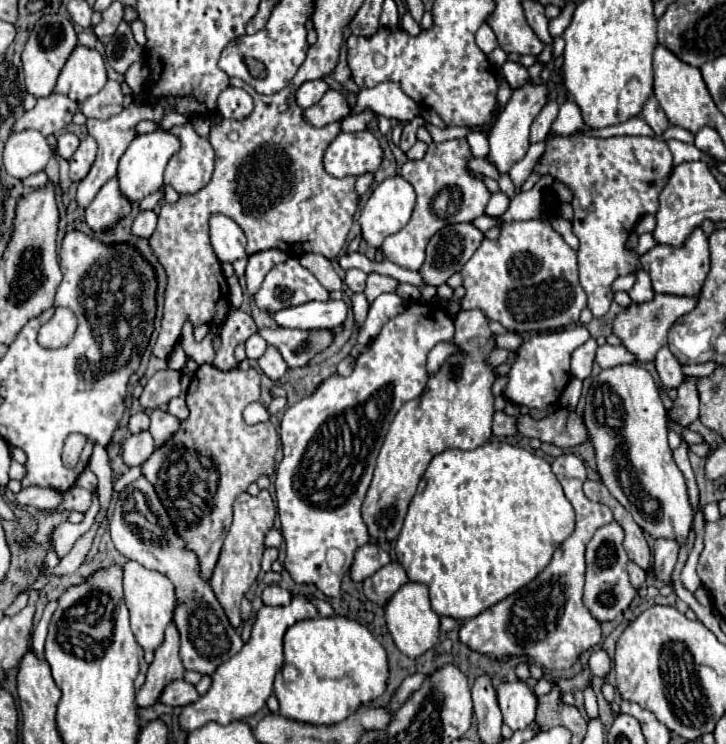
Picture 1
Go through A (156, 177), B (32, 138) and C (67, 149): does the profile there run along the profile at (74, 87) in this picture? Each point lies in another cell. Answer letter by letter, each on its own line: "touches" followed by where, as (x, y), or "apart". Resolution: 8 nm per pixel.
A: apart
B: apart
C: apart

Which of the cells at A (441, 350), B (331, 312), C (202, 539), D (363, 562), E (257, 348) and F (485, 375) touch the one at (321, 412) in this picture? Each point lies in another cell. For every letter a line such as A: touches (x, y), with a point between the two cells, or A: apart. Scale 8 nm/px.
A: touches (430, 351)
B: apart
C: touches (279, 437)
D: touches (354, 554)
E: apart
F: touches (377, 456)

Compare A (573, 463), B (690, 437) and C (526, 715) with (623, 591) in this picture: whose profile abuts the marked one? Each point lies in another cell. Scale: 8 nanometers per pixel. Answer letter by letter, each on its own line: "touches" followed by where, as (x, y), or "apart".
A: touches (584, 577)
B: apart
C: apart

